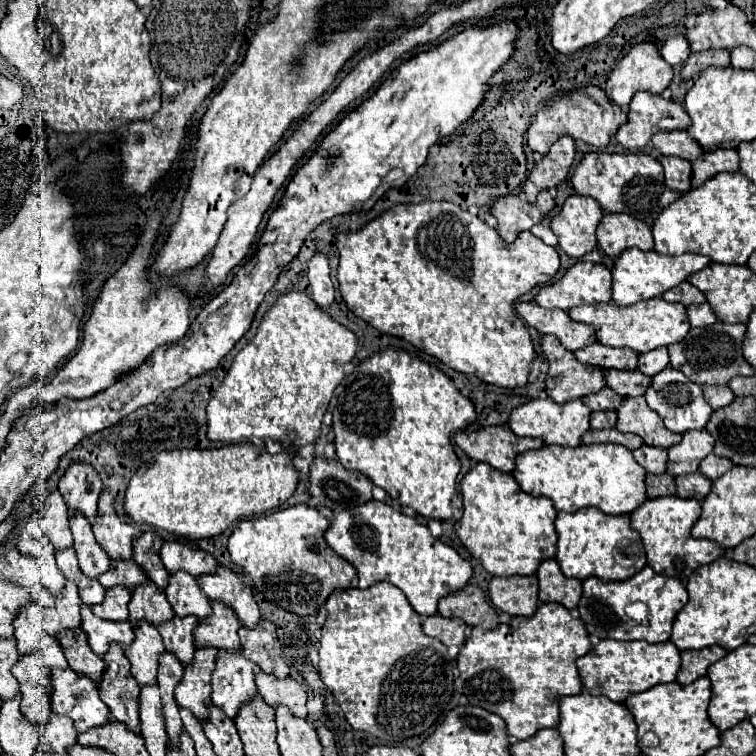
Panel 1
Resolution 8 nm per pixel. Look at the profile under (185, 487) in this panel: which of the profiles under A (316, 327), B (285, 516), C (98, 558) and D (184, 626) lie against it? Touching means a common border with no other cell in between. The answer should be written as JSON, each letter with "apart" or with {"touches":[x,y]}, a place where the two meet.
{"A":{"touches":[237,442]},"B":{"touches":[263,513]},"C":"apart","D":"apart"}

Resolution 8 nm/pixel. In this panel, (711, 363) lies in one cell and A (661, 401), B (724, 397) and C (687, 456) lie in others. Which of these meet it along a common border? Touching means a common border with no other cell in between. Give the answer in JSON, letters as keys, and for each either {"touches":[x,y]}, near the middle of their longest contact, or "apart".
{"A":{"touches":[686,375]},"B":{"touches":[714,385]},"C":"apart"}

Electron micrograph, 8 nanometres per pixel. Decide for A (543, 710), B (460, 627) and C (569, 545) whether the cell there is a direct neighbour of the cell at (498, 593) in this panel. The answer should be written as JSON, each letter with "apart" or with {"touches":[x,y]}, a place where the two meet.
{"A":{"touches":[527,616]},"B":"apart","C":"apart"}

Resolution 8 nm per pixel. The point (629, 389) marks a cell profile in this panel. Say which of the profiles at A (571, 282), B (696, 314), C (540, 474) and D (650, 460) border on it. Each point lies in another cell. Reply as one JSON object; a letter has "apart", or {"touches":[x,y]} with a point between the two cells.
{"A":"apart","B":"apart","C":"apart","D":"apart"}

